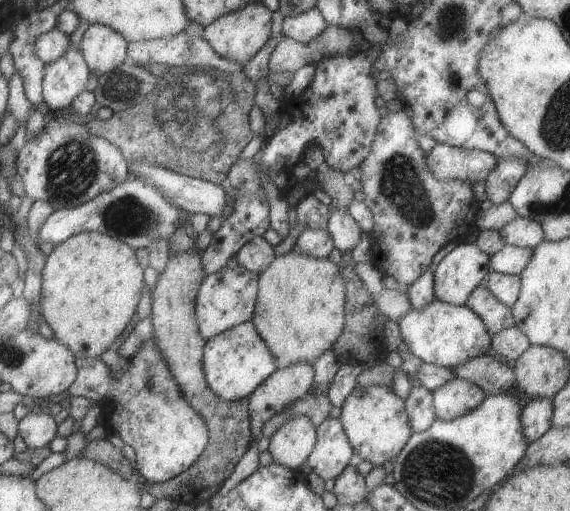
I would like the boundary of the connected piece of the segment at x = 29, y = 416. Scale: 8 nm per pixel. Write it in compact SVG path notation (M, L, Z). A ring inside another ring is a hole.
M46 410L39 414L26 413L19 421L19 435L27 448L40 448L56 437L57 424Z

